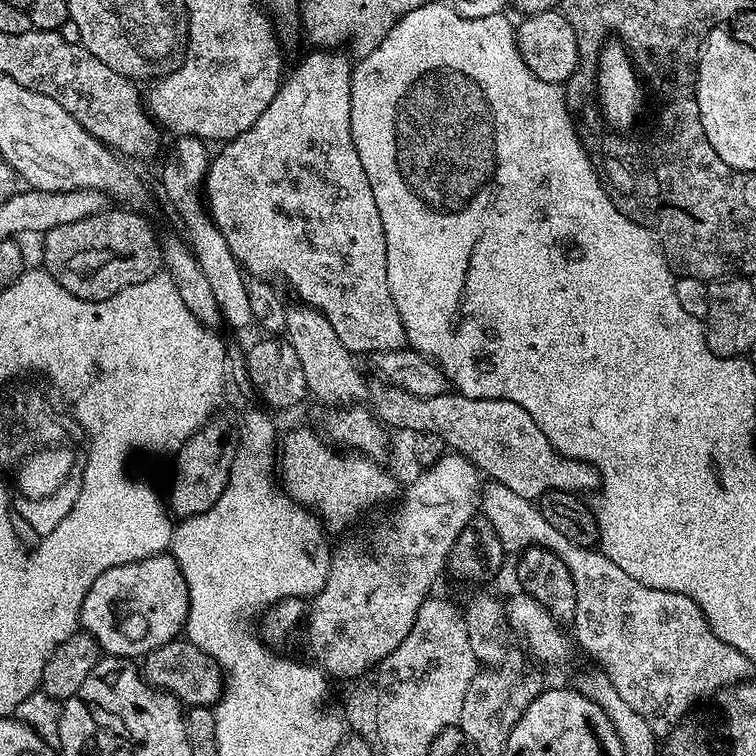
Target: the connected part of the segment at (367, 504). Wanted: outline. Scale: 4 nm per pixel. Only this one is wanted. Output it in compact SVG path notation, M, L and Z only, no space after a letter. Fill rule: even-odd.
M296 428L285 440L283 437L278 476L283 491L292 500L296 500L304 508L314 510L321 525L329 533L340 532L343 528L350 527L363 512L370 511L375 504L386 503L396 492L396 480L390 473L383 472L373 457L337 450L321 436L315 436L308 428Z

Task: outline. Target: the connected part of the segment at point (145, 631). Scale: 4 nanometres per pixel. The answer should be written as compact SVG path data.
M165 554L142 558L138 562L126 562L98 574L82 602L78 624L89 636L96 639L101 653L108 656L143 658L147 652L158 650L158 646L166 646L166 642L177 639L183 633L187 617L188 591L182 578L182 570L171 554Z

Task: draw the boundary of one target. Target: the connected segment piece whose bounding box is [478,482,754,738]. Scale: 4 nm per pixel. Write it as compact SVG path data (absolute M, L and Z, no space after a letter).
M488 482L483 485L478 508L483 519L494 526L498 538L502 538L505 553L519 554L525 548L545 548L566 562L566 570L570 570L570 578L574 578L574 590L578 590L578 610L571 627L576 628L574 640L579 651L581 648L589 652L600 663L597 665L608 675L610 682L614 682L614 690L618 690L622 702L642 714L642 719L650 725L650 730L654 730L657 738L667 737L668 733L681 727L685 719L683 716L699 700L707 696L715 697L720 689L747 681L753 675L753 661L748 660L746 654L734 650L734 646L726 646L726 642L714 634L704 611L689 596L646 586L630 578L622 566L614 566L614 562L610 562L603 552L570 542L570 538L554 530L554 526L550 526L550 522L546 522L540 513L539 507L533 501L522 498L522 494L514 494L514 490L509 490L507 486Z

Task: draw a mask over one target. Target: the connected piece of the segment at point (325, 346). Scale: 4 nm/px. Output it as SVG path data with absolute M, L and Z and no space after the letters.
M293 303L287 311L286 328L283 335L290 346L294 348L295 353L298 354L299 364L302 365L303 373L306 376L308 392L312 396L316 395L320 400L340 400L336 402L367 401L370 396L369 381L364 381L363 374L356 369L357 357L346 346L342 346L338 334L334 334L334 326L330 326L330 322L326 322L326 318L317 308L310 308L307 304Z

